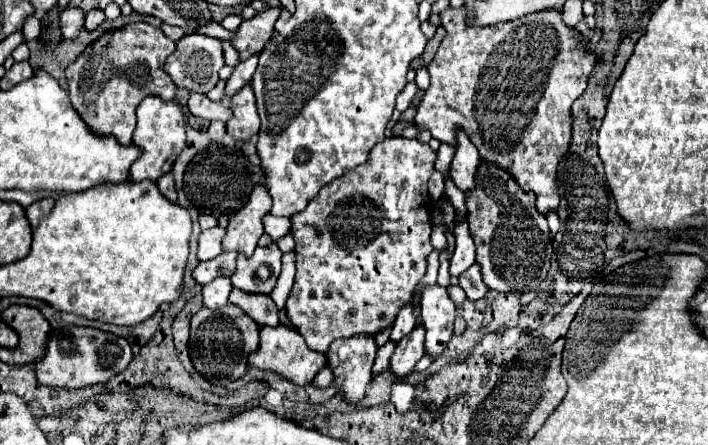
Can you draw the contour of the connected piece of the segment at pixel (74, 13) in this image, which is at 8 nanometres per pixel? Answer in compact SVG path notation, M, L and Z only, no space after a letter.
M65 8L59 18L61 34L65 38L75 38L83 30L83 12L81 8Z

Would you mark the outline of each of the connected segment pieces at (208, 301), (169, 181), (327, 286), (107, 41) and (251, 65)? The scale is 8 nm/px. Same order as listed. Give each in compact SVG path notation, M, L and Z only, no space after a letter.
M215 278L209 284L203 286L203 302L207 308L215 310L215 308L223 308L227 304L229 292L233 290L231 280L229 278Z
M169 172L169 174L165 174L165 176L163 176L163 180L159 180L159 182L157 182L157 188L165 192L167 200L177 202L177 192L175 192L175 182L173 182L173 174L171 174L171 172Z
M385 138L379 142L367 164L335 178L303 212L291 218L291 236L295 240L295 284L287 300L287 318L303 332L307 346L325 352L337 338L355 334L377 334L397 316L399 308L411 300L417 282L425 276L427 256L433 246L429 240L433 218L427 182L433 174L437 154L429 144L409 138Z
M145 22L103 34L65 70L69 80L69 98L75 112L83 116L83 122L95 134L111 134L119 144L129 146L135 130L135 108L141 100L149 94L159 96L161 100L175 98L177 88L163 70L171 52L175 52L175 42L169 40L161 28Z
M251 56L247 58L245 62L239 62L231 74L231 78L227 80L227 86L225 86L225 96L231 98L237 90L241 90L245 84L251 82L253 74L255 74L255 68L257 68L257 56Z

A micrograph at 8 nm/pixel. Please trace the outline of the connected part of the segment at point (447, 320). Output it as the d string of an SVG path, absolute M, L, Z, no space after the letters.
M429 286L421 294L421 314L425 326L425 354L437 360L453 338L453 320L457 316L455 304L447 296L447 288Z

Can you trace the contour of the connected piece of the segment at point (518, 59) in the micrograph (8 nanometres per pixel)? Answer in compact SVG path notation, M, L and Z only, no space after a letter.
M449 6L441 12L441 26L447 30L447 36L427 68L431 86L425 90L417 108L415 126L429 130L433 138L451 146L457 146L455 130L465 130L477 146L483 162L505 168L505 172L511 172L525 192L533 192L537 196L539 214L547 216L549 212L557 212L557 164L563 160L571 144L571 104L587 88L589 74L595 66L595 52L583 46L583 36L575 28L563 24L557 10L535 12L519 20L499 22L493 26L471 26L463 6Z

